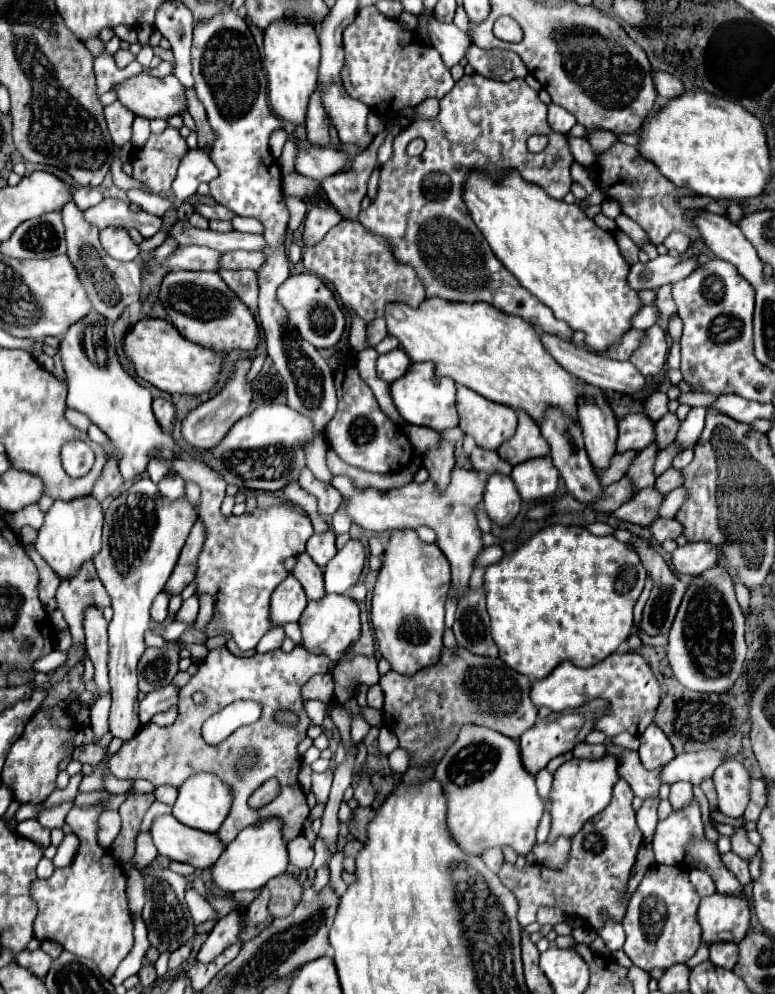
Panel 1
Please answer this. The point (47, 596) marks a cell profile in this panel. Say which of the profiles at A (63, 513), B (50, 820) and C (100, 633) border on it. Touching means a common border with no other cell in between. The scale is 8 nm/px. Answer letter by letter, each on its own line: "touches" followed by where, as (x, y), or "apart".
A: touches (46, 562)
B: apart
C: apart

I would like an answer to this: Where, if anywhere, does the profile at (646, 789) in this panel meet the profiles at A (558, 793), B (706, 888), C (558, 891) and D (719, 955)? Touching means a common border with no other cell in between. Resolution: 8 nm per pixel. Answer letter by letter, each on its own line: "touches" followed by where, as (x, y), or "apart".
A: touches (618, 763)
B: apart
C: touches (628, 785)
D: apart

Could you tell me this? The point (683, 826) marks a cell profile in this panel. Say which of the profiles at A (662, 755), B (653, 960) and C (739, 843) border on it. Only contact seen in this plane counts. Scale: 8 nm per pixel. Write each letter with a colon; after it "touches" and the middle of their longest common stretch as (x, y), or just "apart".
A: apart
B: touches (669, 864)
C: apart

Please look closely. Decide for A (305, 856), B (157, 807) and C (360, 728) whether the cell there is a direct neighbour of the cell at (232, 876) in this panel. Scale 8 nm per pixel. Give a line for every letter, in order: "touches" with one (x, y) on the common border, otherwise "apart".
A: touches (287, 853)
B: apart
C: apart

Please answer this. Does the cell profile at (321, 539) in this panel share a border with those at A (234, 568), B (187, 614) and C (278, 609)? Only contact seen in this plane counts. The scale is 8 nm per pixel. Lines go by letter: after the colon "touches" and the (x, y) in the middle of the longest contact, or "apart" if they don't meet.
A: touches (307, 541)
B: apart
C: apart

